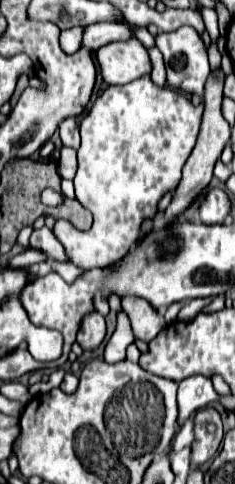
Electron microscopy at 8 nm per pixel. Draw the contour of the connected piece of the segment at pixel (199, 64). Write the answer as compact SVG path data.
M181 26L179 30L169 32L169 34L159 34L157 48L163 54L163 60L167 66L167 86L177 92L189 94L189 96L203 96L205 82L207 82L211 70L209 70L209 62L207 62L207 48L205 48L203 40L199 38L199 34L189 26Z

